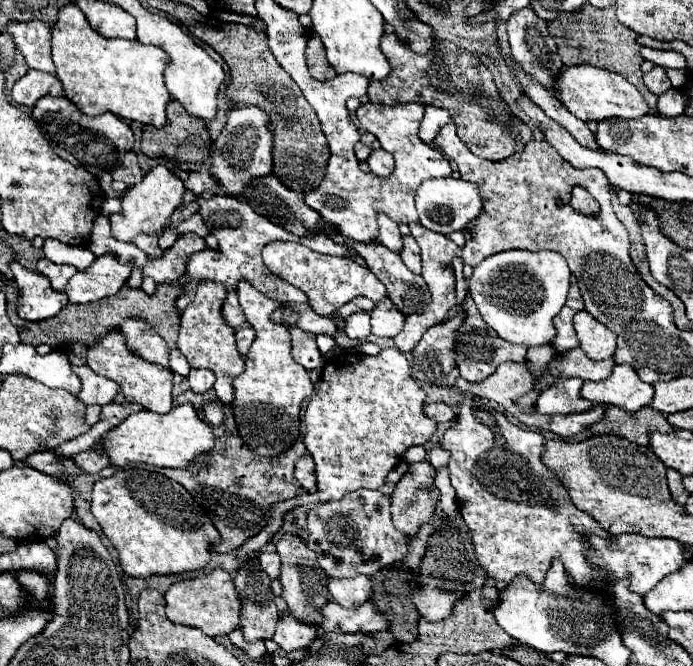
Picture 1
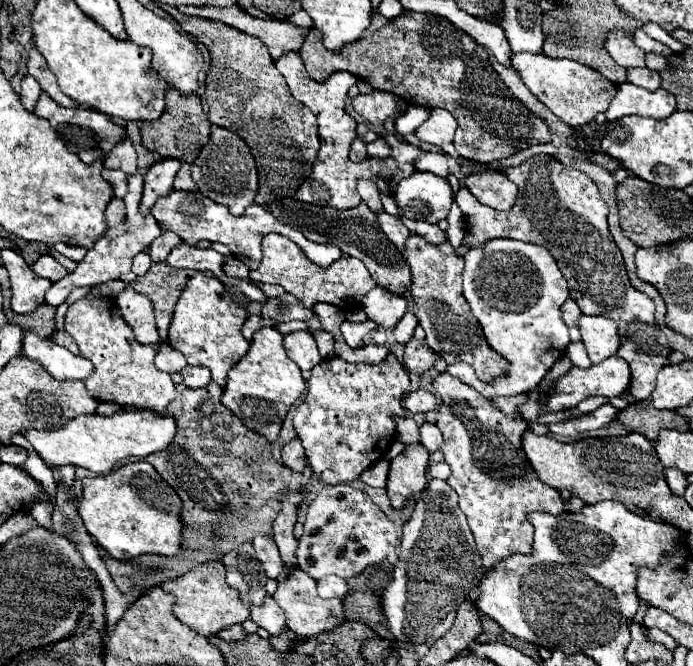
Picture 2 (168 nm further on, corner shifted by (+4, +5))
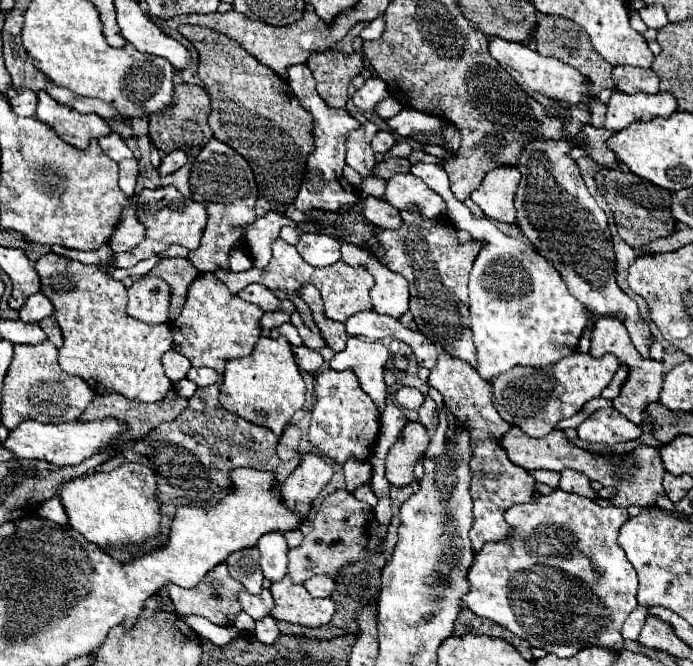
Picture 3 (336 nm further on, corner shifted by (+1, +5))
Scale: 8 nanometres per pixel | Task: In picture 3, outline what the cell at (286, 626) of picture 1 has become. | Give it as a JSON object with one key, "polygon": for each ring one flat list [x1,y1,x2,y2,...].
{"polygon":[[243,590,239,594,239,600,241,600,241,606,243,610,253,618,253,620,263,620,265,616,271,614,275,602,273,602,273,596,269,590,263,590,259,596,253,596,249,594,247,590]]}

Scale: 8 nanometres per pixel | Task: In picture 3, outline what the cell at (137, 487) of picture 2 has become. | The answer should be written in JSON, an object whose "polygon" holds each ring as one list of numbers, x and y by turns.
{"polygon":[[125,462,113,472,91,472,75,478,59,490,59,496,67,510,71,528,101,548,125,548,131,544,141,546,159,534,161,512,157,482,153,470,143,464]]}

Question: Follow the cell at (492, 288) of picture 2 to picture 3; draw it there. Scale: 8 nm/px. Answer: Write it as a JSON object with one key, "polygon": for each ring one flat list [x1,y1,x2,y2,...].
{"polygon":[[415,164,409,170,411,174,419,176,427,182,431,190,443,196,447,202,447,218,457,230,467,230,475,240,483,242,485,246,479,250,471,274,469,274,469,312,471,312,471,330,473,330,473,342,477,346,477,372,487,382,491,382,501,372,507,372,515,366,549,366,553,362,559,362,567,354,573,354,577,350,577,342,587,326,587,308,569,294,565,282,561,280,561,274,543,258,539,252,535,252,525,242,503,234,495,224,491,224,487,218,477,218,463,202,459,202,449,188,447,172,435,164]]}

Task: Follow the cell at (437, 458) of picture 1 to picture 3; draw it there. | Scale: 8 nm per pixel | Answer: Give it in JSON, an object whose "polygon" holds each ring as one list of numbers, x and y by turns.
{"polygon":[[427,396,427,398,425,398,425,402,423,402,423,406,421,406,417,412,419,412,419,422,421,422,429,432,433,432,433,430,437,428,437,424,439,424,435,402]]}

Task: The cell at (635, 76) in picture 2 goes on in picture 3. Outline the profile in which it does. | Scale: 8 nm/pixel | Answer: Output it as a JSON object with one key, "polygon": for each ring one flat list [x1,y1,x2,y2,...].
{"polygon":[[615,66,613,80,617,84,617,90,621,90,625,94,633,94,633,92,657,94,659,92,659,78,651,68]]}

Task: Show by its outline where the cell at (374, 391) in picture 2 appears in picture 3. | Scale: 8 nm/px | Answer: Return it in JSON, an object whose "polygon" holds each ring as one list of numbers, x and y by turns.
{"polygon":[[333,368,321,372,315,378,315,392,317,404,311,412,309,424,309,442,323,452,329,460,343,466,347,458,369,458,373,454,373,446,379,434,379,410,371,398,361,390,359,380,355,378,353,370,337,372]]}

